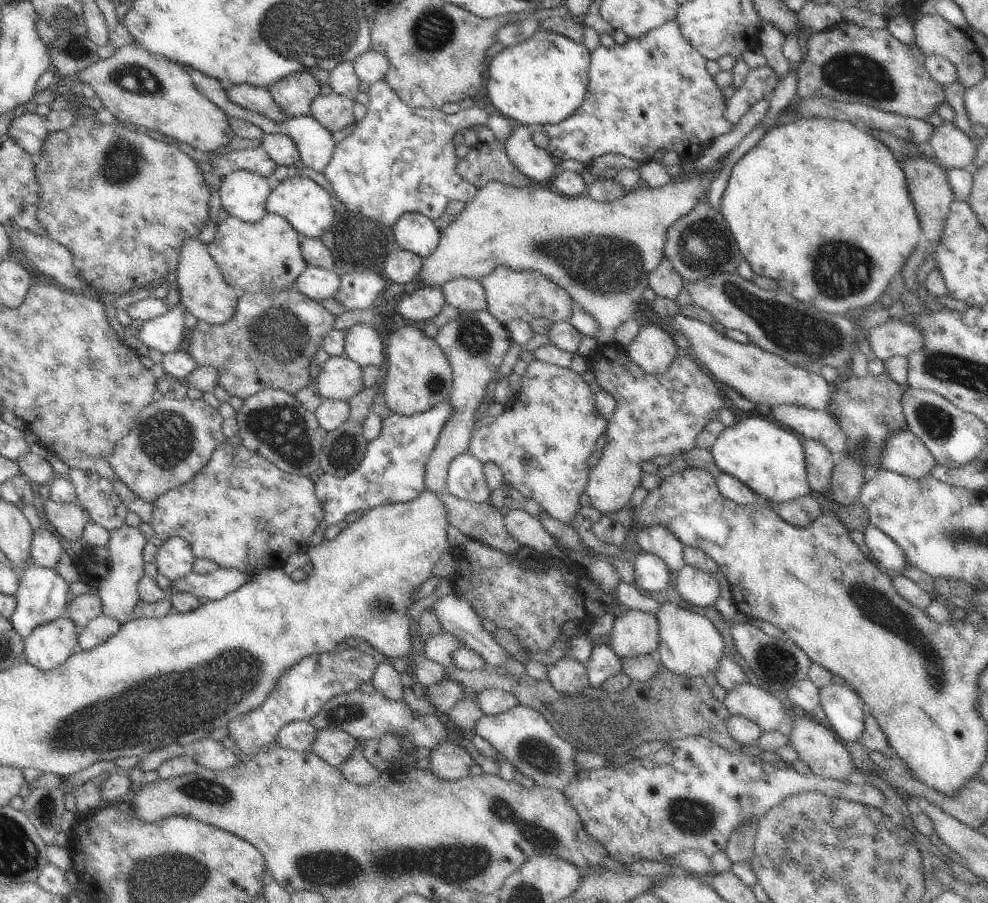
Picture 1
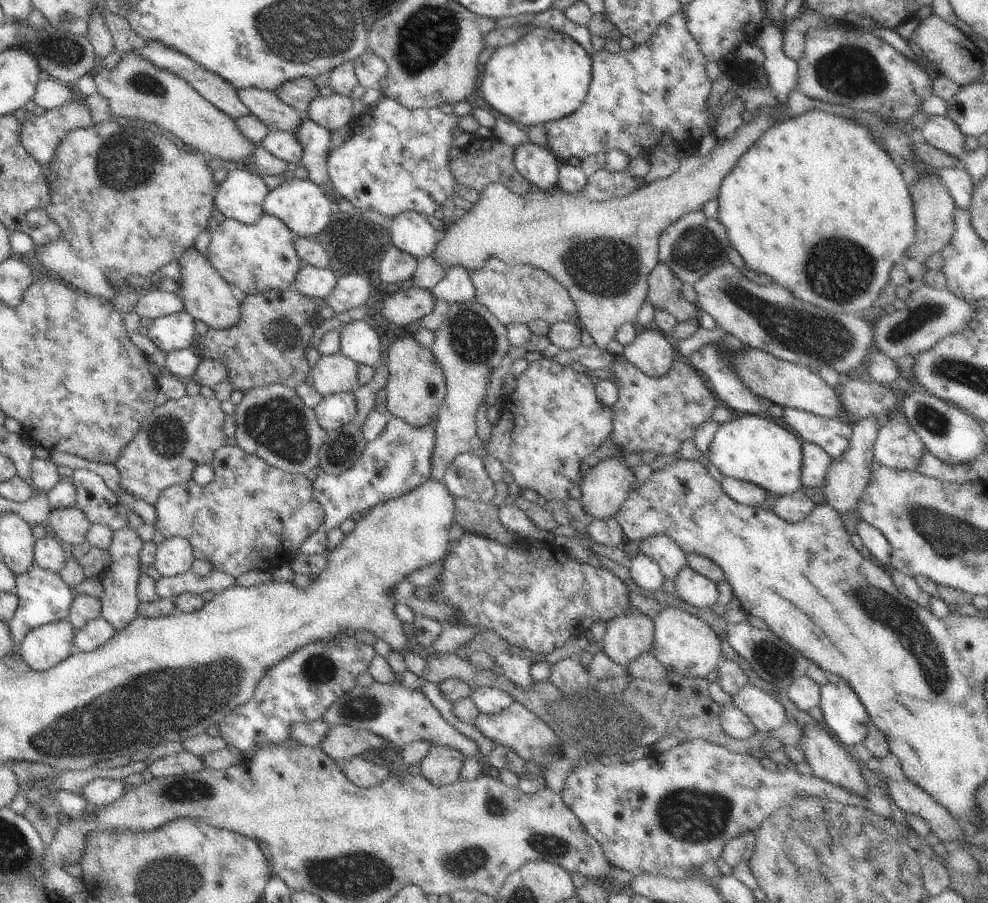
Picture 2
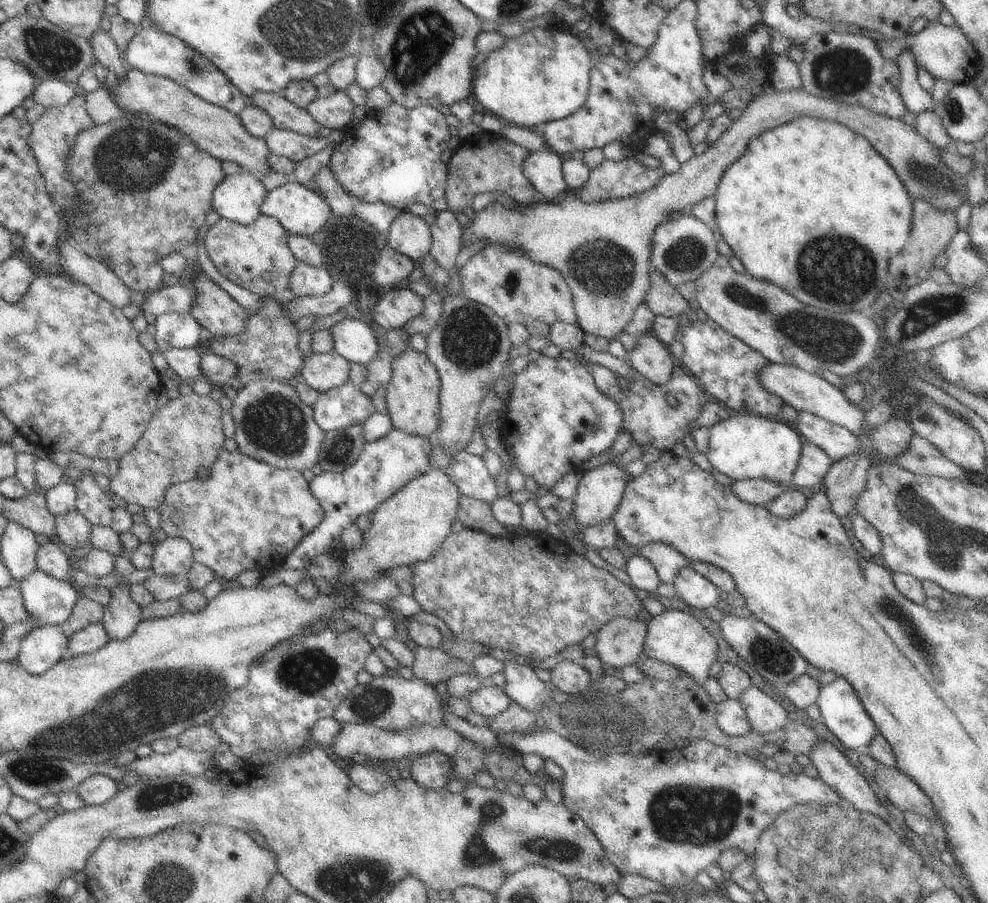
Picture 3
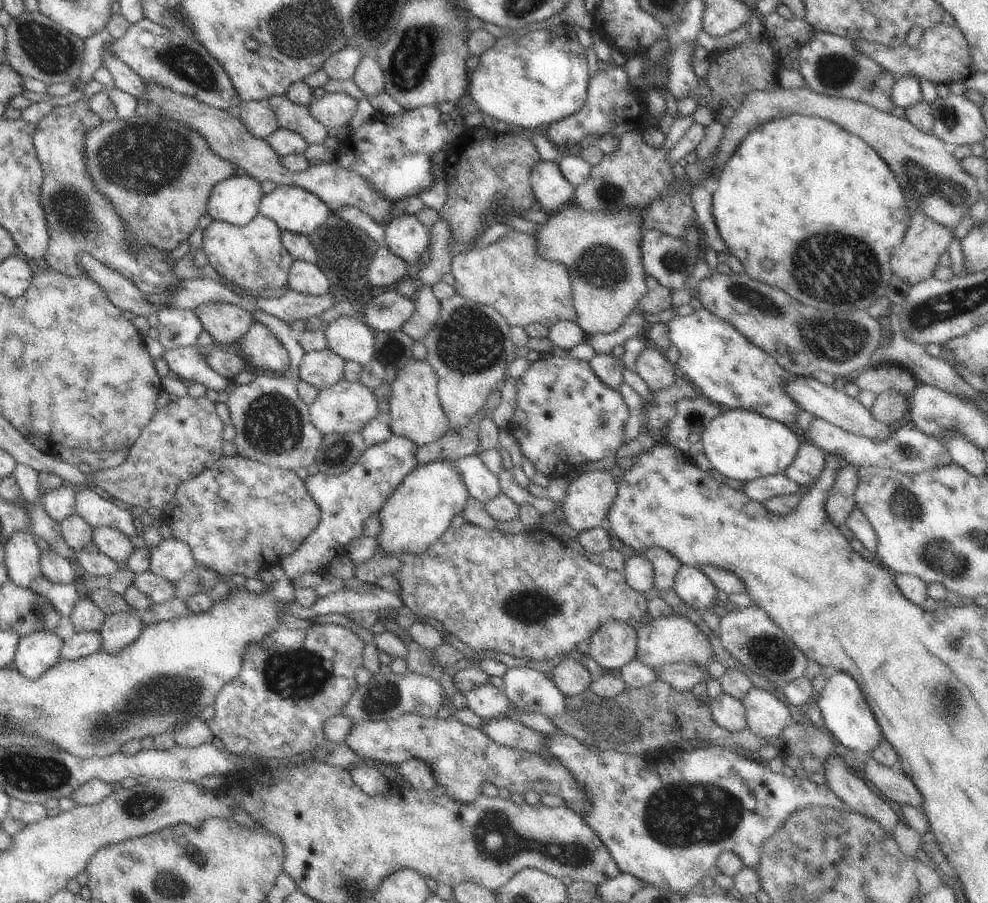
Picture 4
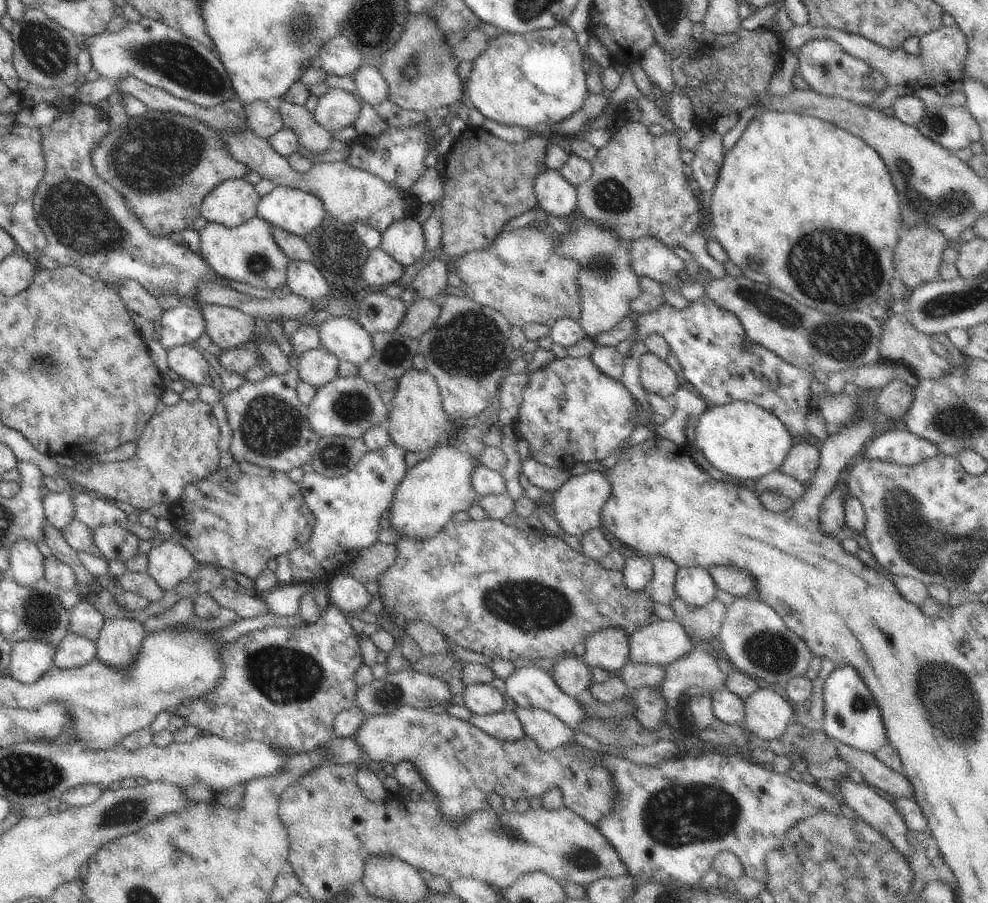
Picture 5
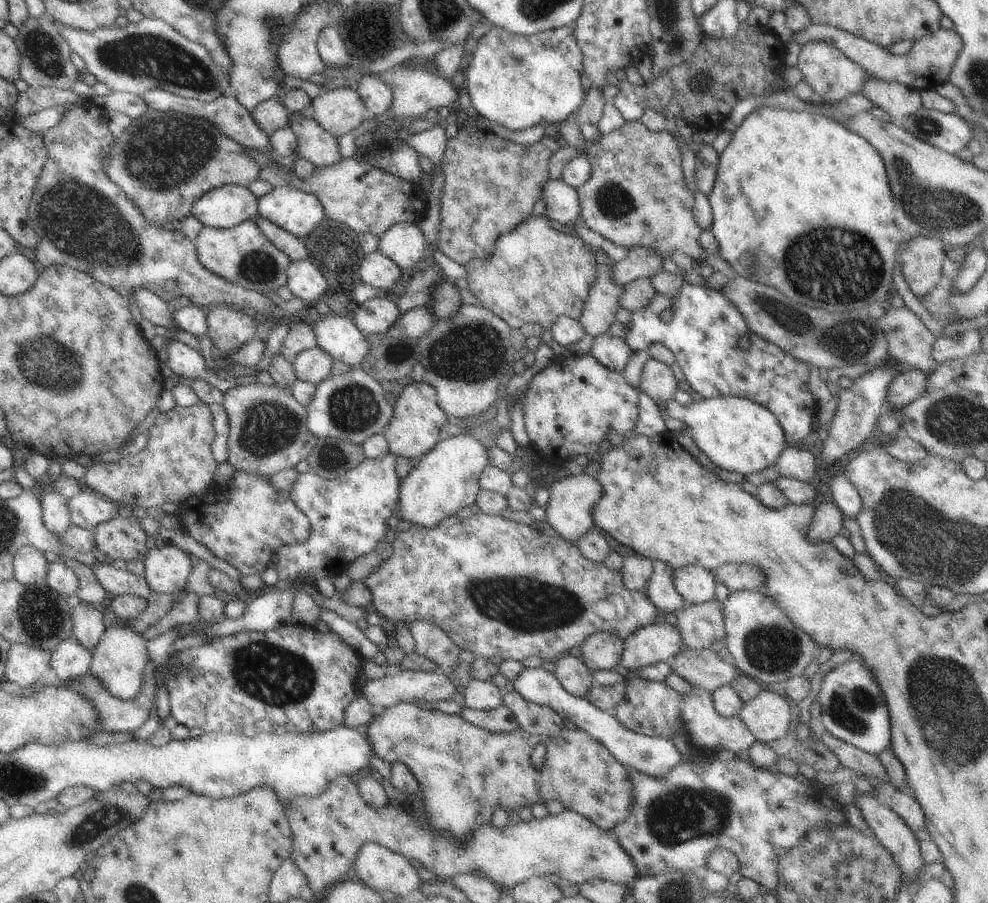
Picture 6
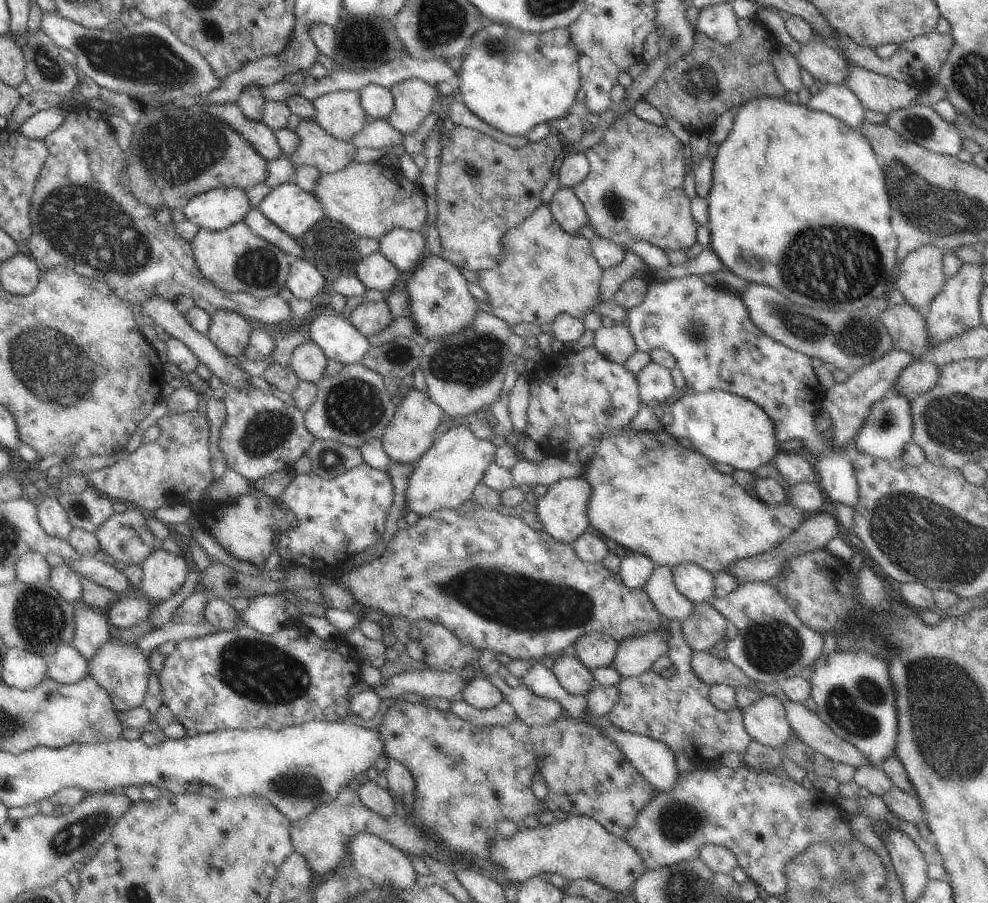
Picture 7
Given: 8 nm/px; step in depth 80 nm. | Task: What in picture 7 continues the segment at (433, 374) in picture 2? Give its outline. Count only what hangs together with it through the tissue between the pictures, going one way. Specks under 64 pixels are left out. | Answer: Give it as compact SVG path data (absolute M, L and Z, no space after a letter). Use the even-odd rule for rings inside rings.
M415 388L401 399L401 404L396 408L395 416L388 424L382 438L384 451L391 461L398 462L398 464L417 464L428 448L437 440L436 430L443 422L445 413L432 402L427 391Z

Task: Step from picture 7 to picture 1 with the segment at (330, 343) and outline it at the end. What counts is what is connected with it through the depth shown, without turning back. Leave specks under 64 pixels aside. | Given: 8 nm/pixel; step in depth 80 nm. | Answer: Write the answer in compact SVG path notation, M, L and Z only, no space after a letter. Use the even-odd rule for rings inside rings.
M355 324L346 331L344 354L362 368L380 367L386 357L378 331L365 324Z

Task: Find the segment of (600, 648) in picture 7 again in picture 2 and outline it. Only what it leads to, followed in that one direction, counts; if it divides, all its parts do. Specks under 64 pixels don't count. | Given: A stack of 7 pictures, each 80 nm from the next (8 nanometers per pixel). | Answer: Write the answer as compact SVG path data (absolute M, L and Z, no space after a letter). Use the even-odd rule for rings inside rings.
M625 614L607 625L601 651L606 652L612 662L627 667L652 648L654 622L646 614Z

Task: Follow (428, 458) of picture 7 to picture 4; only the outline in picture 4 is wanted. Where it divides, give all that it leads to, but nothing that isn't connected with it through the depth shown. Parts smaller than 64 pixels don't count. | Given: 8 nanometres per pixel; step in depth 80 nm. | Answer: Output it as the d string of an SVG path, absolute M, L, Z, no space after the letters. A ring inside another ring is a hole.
M456 461L426 462L416 466L400 486L394 490L392 497L379 511L380 534L377 550L384 554L394 554L400 558L406 554L422 554L434 544L451 526L452 518L461 514L470 498L464 478L456 470Z

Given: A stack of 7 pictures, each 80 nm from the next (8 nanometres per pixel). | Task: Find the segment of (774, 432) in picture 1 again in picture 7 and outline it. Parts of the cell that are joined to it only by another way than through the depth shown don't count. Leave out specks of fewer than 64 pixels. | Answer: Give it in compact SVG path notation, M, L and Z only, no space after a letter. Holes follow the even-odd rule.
M724 390L694 393L683 393L678 400L669 404L668 410L674 416L674 423L666 427L665 432L674 436L674 439L679 441L680 438L686 438L695 450L710 461L752 474L779 454L781 447L776 442L772 420L760 406Z

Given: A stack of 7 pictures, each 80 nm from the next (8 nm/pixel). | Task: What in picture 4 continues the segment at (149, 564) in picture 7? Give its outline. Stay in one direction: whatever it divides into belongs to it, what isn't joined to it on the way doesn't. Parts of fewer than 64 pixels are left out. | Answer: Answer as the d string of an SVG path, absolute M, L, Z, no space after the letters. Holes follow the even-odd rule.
M173 538L163 540L150 552L149 571L172 584L183 584L196 565L190 546Z

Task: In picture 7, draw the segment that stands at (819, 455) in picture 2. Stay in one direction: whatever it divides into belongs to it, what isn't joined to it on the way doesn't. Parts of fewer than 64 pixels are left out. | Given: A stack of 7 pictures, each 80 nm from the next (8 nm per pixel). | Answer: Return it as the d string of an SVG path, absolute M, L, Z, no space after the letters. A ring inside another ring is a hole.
M780 451L775 457L775 461L775 468L790 486L802 484L802 482L814 483L816 481L810 458L807 459L800 454L786 454L786 452Z

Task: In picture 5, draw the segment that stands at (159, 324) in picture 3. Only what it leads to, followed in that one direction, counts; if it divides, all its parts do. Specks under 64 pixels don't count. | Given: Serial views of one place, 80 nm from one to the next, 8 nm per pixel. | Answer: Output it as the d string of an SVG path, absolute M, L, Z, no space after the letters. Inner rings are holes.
M187 301L173 310L164 311L160 322L162 332L159 342L166 350L177 345L196 344L205 332L201 308L190 305Z

